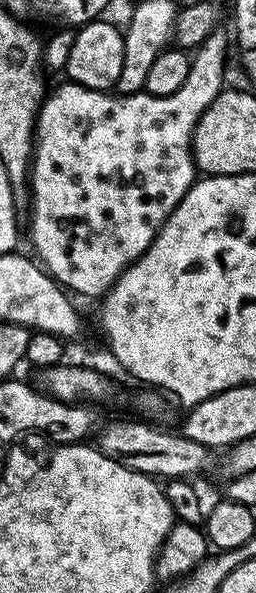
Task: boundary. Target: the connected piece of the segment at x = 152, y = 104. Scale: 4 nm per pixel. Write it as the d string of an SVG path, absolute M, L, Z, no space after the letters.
M222 28L214 30L196 47L188 68L188 80L184 80L184 84L180 84L179 90L172 92L172 96L152 96L145 92L120 94L105 90L89 90L69 80L63 81L63 86L58 86L55 90L53 87L47 93L38 116L36 149L32 159L32 197L29 199L28 207L30 206L31 212L34 213L30 218L34 227L30 230L30 242L34 245L35 252L33 251L33 253L36 255L37 261L44 267L46 273L67 291L73 292L75 295L77 295L76 293L87 294L88 297L95 298L95 300L105 296L113 288L114 281L150 247L152 240L156 240L160 228L168 220L168 216L174 211L176 204L180 204L180 200L184 200L188 188L194 185L196 167L194 153L190 147L194 129L200 116L204 116L208 104L212 104L212 100L216 100L216 96L222 93L227 85L226 53L229 52L230 46L232 50L232 42L231 39L230 42L226 39L224 30Z

